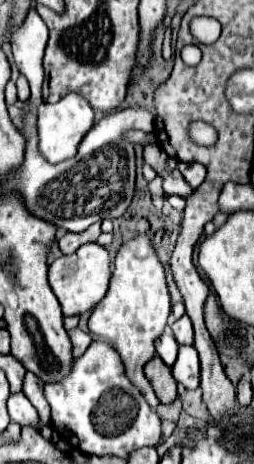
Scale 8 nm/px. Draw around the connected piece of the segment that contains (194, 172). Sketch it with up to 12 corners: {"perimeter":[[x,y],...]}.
{"perimeter":[[179,162],[179,172],[193,190],[205,180],[203,164]]}

